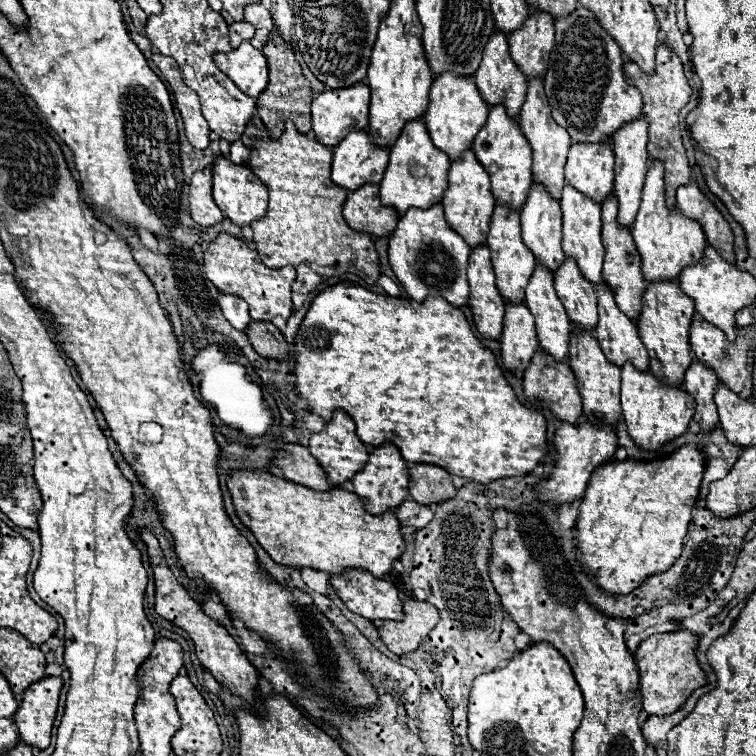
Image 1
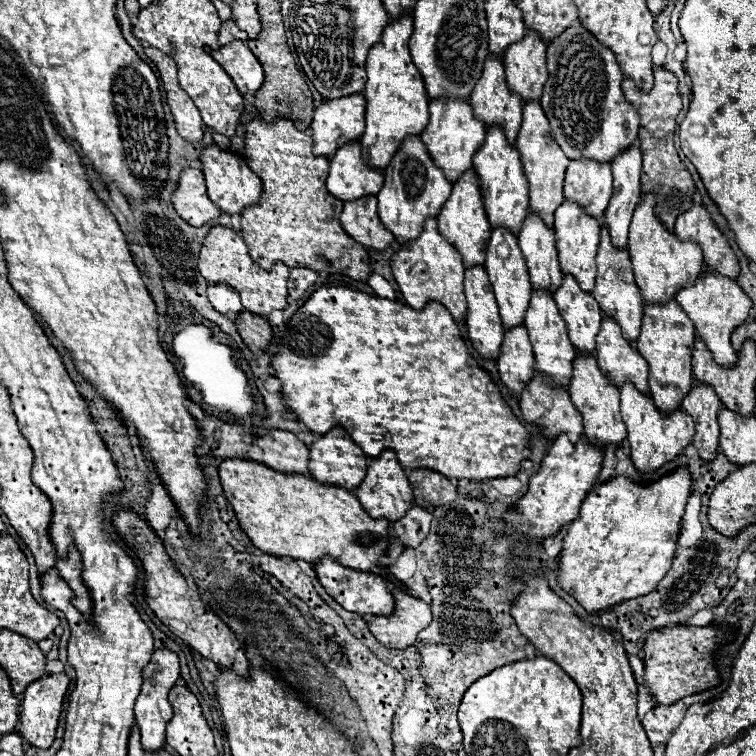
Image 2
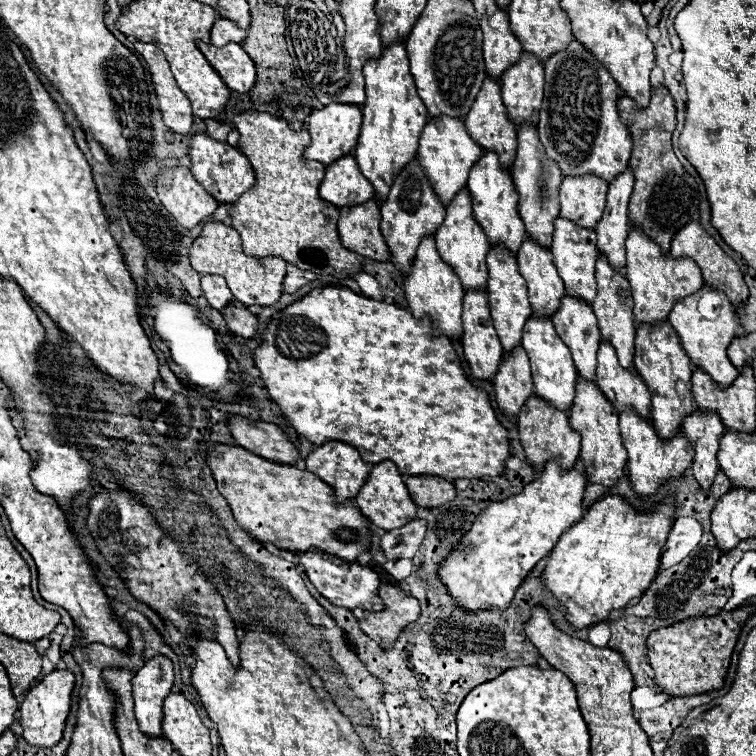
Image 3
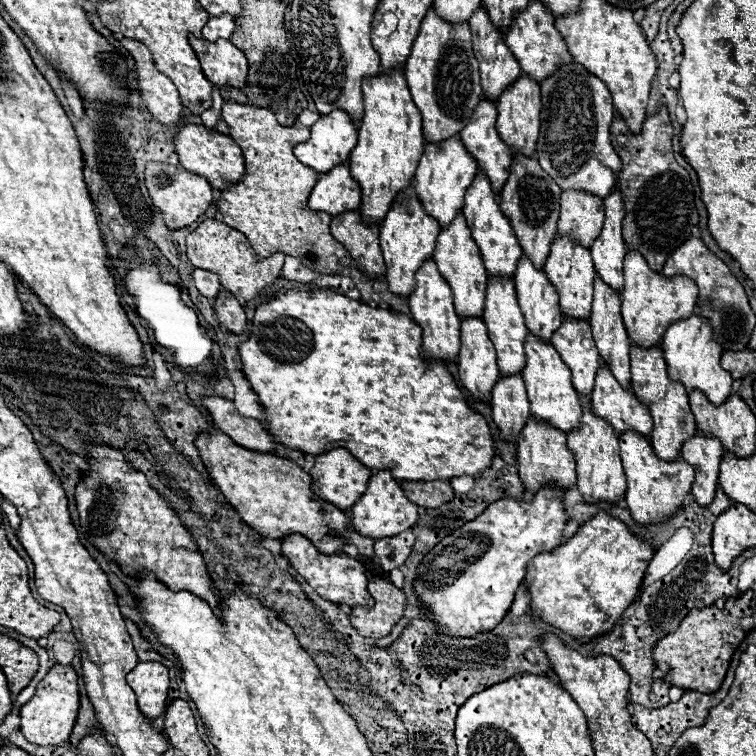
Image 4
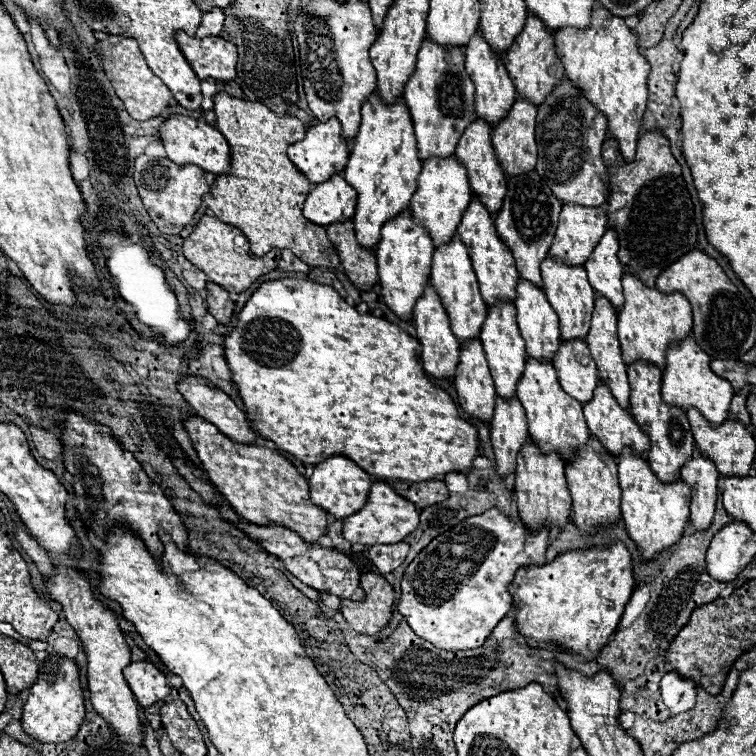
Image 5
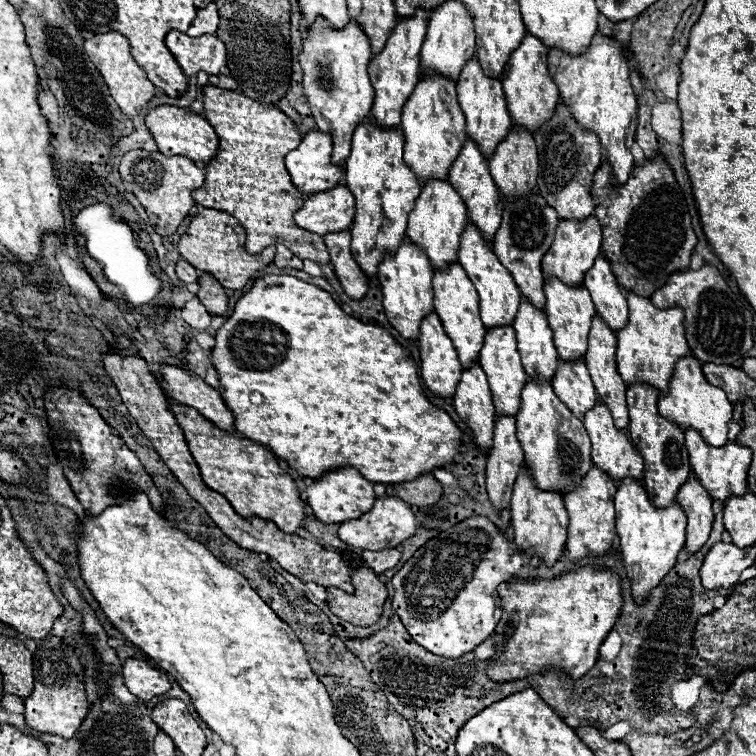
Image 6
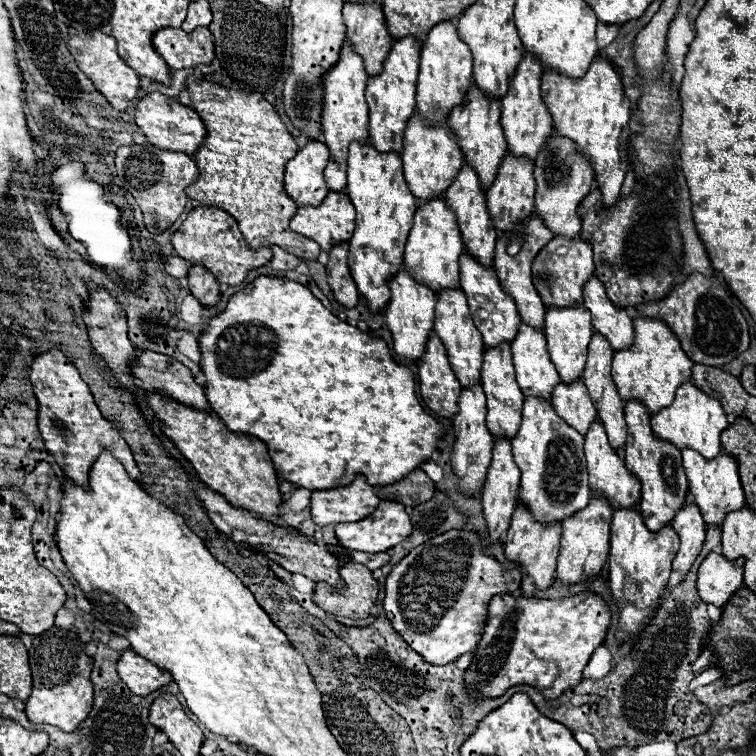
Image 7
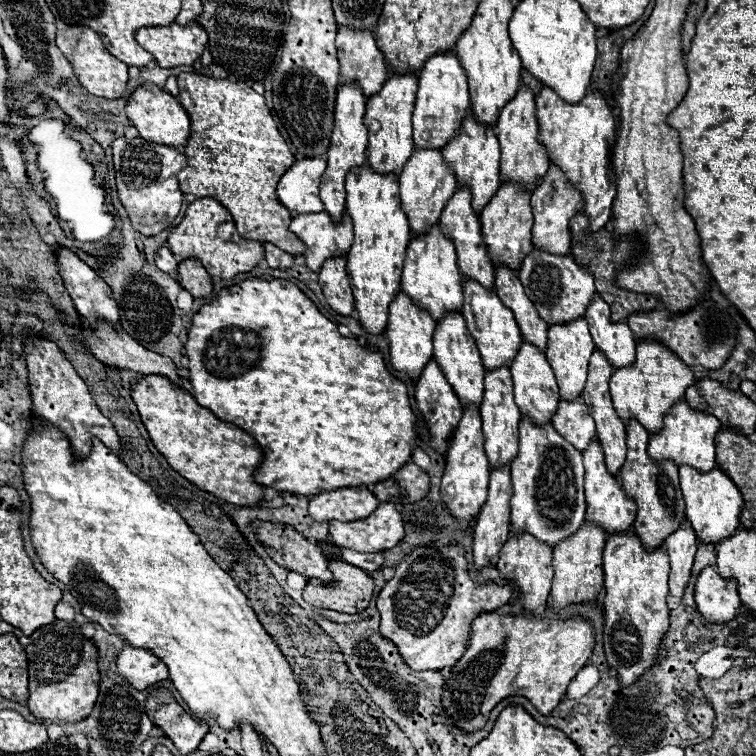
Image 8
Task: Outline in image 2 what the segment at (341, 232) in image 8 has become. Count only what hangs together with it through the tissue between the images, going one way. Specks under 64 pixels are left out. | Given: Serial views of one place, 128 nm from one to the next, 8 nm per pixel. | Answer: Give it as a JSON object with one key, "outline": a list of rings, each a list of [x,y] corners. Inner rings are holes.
{"outline":[[[360,142],[342,146],[330,160],[330,174],[326,188],[338,200],[358,200],[364,196],[376,196],[382,188],[384,174],[380,170],[368,170],[362,162]]]}

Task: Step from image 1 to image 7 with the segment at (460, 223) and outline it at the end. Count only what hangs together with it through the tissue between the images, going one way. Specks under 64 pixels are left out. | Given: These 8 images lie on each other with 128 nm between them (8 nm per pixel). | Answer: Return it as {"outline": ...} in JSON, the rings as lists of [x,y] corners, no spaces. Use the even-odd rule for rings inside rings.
{"outline":[[[442,290],[438,294],[438,302],[436,302],[436,320],[434,320],[434,330],[436,336],[440,336],[448,360],[450,360],[450,368],[454,370],[458,382],[462,384],[462,388],[470,388],[474,384],[480,382],[480,368],[482,368],[482,358],[484,358],[484,344],[480,338],[480,332],[476,330],[472,318],[470,318],[470,310],[466,304],[466,296],[464,292],[458,290]]]}

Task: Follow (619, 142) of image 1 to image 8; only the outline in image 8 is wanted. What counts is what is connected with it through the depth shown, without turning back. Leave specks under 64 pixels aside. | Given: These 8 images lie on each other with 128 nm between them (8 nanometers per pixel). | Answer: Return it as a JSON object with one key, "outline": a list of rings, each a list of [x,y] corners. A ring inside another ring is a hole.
{"outline":[[[594,296],[584,318],[588,322],[594,346],[608,358],[614,370],[628,368],[636,362],[636,342],[628,324],[610,322],[610,306],[600,296]]]}

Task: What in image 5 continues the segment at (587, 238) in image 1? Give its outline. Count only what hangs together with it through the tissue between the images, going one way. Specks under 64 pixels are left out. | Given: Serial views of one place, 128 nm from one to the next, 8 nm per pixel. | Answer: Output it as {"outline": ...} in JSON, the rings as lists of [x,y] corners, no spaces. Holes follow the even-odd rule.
{"outline":[[[546,258],[542,262],[542,280],[544,280],[546,298],[560,320],[562,342],[564,340],[578,340],[578,338],[584,340],[590,330],[590,316],[592,316],[594,302],[596,302],[596,294],[594,294],[592,286],[588,286],[584,266],[564,266],[552,258]]]}

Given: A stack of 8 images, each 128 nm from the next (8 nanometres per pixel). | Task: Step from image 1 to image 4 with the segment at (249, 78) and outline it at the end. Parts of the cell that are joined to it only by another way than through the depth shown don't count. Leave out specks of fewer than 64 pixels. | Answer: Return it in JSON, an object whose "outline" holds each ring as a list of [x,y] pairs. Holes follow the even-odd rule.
{"outline":[[[188,34],[188,42],[196,52],[204,76],[216,86],[246,86],[248,62],[242,50],[238,50],[230,40],[218,38],[216,42],[208,42]]]}

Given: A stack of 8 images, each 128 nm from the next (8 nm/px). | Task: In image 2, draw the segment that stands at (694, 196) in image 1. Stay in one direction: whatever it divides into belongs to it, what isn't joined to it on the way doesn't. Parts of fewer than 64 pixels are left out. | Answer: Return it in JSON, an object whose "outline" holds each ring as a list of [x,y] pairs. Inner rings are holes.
{"outline":[[[694,204],[690,210],[678,216],[674,224],[674,234],[682,242],[696,242],[702,248],[704,264],[716,270],[718,274],[736,280],[740,276],[738,258],[728,246],[722,232],[714,226],[710,214],[704,206]]]}

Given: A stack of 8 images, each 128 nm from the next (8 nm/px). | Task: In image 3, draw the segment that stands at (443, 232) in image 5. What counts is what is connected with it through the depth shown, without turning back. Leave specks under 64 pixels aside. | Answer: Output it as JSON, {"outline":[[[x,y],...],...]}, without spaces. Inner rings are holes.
{"outline":[[[448,116],[432,118],[432,120],[428,120],[428,124],[420,136],[420,148],[418,148],[420,166],[426,174],[432,190],[436,192],[440,202],[444,202],[444,206],[448,206],[452,202],[452,198],[466,186],[468,172],[482,158],[482,154],[484,154],[482,148],[476,146],[476,142],[466,132],[464,122],[456,120],[456,118],[448,118]]]}

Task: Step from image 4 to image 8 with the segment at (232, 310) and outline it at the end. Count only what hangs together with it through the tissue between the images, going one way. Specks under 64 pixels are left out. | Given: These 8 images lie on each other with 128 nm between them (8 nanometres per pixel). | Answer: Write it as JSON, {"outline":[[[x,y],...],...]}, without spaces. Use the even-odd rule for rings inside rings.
{"outline":[[[196,258],[180,260],[178,282],[194,298],[210,298],[210,294],[212,294],[212,278],[204,270],[204,266],[200,266],[200,262],[196,262]]]}

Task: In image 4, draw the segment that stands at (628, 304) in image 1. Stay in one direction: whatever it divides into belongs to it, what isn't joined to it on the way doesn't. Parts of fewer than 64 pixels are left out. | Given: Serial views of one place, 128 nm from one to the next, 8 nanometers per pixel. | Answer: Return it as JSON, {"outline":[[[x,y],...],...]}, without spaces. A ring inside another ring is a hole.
{"outline":[[[596,278],[594,304],[592,304],[592,316],[590,316],[592,336],[594,336],[594,342],[596,342],[596,348],[602,356],[602,360],[608,364],[608,368],[612,372],[612,376],[620,382],[622,388],[630,388],[630,342],[628,342],[626,328],[622,324],[620,304],[622,304],[620,292],[610,290],[610,286],[606,286],[604,282],[600,282],[600,278]]]}

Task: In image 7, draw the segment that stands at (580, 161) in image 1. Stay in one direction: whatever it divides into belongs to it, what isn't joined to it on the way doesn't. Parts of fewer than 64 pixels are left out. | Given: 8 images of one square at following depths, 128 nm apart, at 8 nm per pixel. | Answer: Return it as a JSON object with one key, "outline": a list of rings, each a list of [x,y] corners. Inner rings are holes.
{"outline":[[[556,236],[532,260],[532,284],[546,308],[550,308],[550,306],[556,306],[556,308],[578,306],[582,302],[582,288],[592,278],[592,274],[594,274],[592,248],[590,248],[590,244],[582,242],[580,238],[566,240],[562,236]]]}

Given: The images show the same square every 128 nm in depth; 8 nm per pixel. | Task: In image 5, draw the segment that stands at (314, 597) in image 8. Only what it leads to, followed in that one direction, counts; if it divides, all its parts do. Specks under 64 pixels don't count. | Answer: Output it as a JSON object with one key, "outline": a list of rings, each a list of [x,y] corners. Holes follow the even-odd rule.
{"outline":[[[374,572],[362,574],[360,586],[366,594],[364,600],[362,602],[340,600],[340,612],[354,630],[372,636],[380,632],[392,616],[394,590],[380,574]]]}

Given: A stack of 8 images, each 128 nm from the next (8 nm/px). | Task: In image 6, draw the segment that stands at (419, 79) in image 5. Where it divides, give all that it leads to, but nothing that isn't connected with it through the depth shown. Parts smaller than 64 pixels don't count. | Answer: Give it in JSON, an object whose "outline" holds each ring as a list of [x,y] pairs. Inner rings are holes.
{"outline":[[[422,76],[404,106],[400,124],[400,130],[404,130],[404,162],[412,168],[420,184],[448,176],[450,166],[466,144],[464,124],[464,114],[456,100],[456,84],[440,76]]]}

